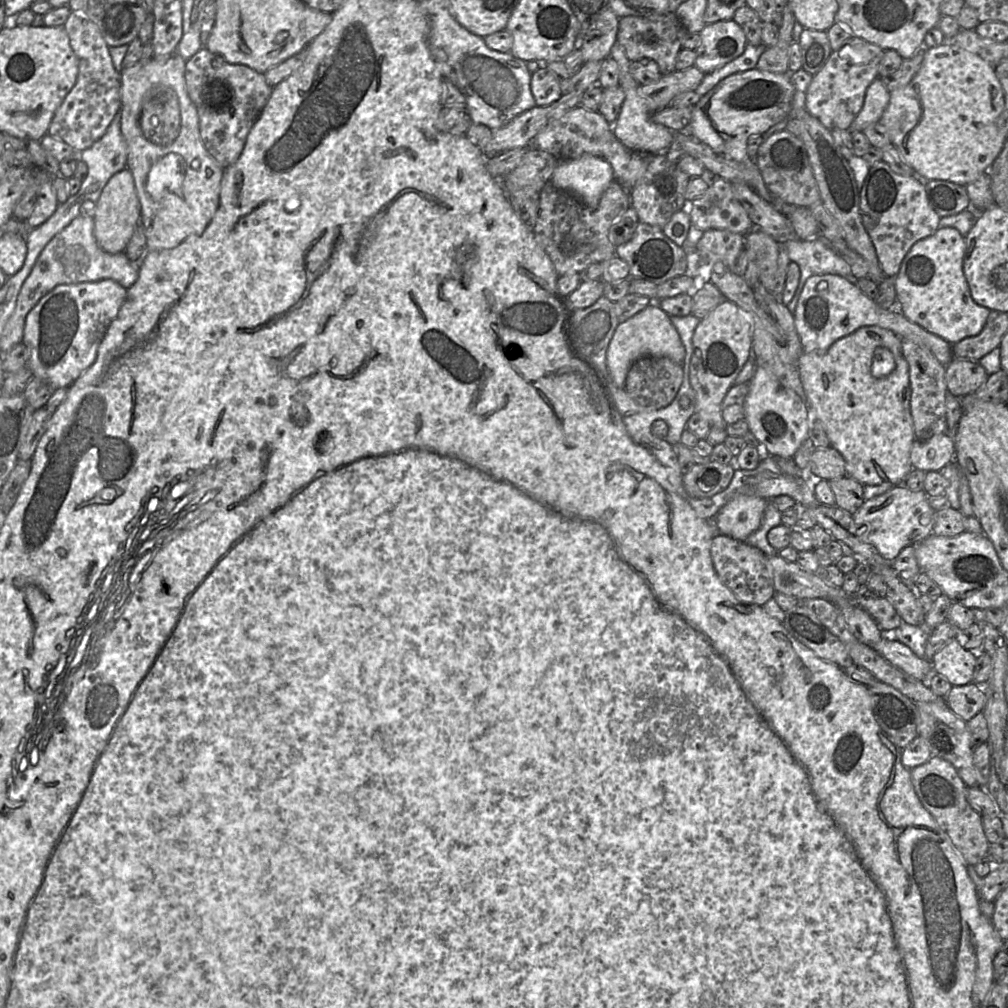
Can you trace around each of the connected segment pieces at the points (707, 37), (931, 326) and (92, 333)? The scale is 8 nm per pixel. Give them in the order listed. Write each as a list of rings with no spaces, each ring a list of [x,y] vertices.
[[[733,19],[706,24],[700,37],[694,67],[704,74],[740,57],[748,43],[743,29]]]
[[[939,227],[932,235],[917,241],[911,247],[902,261],[899,272],[894,277],[898,311],[909,321],[943,338],[951,345],[979,334],[991,311],[977,304],[971,296],[963,271],[965,253],[965,236],[954,227]]]
[[[114,280],[61,284],[42,297],[28,313],[22,343],[27,350],[27,367],[33,377],[47,381],[53,388],[71,386],[95,361],[106,330],[117,317],[127,289]]]

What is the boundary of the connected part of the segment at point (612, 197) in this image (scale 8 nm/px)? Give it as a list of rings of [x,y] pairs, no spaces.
[[[614,180],[595,209],[584,206],[577,198],[555,188],[549,181],[540,192],[538,218],[533,233],[559,276],[581,273],[590,265],[600,264],[615,255],[616,247],[608,237],[609,229],[630,207],[630,192]]]

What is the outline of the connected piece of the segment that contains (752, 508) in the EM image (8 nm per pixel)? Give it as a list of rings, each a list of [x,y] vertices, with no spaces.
[[[748,494],[732,497],[714,517],[719,534],[745,541],[760,527],[768,501]]]

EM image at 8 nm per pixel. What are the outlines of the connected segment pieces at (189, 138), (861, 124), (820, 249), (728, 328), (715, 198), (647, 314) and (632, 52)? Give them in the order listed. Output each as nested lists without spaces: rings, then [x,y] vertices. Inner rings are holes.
[[[174,53],[166,62],[155,59],[138,61],[134,66],[121,71],[121,133],[127,145],[126,168],[131,171],[134,178],[140,203],[140,224],[146,236],[147,251],[173,249],[189,237],[200,235],[210,223],[219,205],[224,170],[209,155],[201,140],[198,112],[186,90],[185,65],[186,61]],[[155,85],[172,88],[179,101],[180,131],[169,146],[158,146],[148,141],[140,126],[143,97]]]
[[[882,77],[876,78],[868,87],[864,105],[851,124],[849,130],[863,131],[870,124],[880,121],[890,101],[890,91],[884,84]]]
[[[822,236],[809,241],[795,240],[783,243],[791,262],[798,265],[800,277],[795,294],[787,306],[794,314],[796,305],[807,279],[813,275],[852,275],[848,263],[838,255]]]
[[[726,299],[700,320],[695,329],[692,338],[693,353],[689,379],[695,393],[695,412],[700,414],[710,426],[726,428],[727,424],[721,412],[722,401],[734,385],[746,361],[752,357],[753,333],[752,317],[738,305]]]
[[[715,178],[705,193],[688,203],[691,226],[702,232],[719,229],[745,236],[755,227],[736,198],[732,183]]]
[[[652,302],[643,311],[617,326],[606,354],[607,367],[613,383],[624,388],[626,376],[631,366],[638,359],[646,356],[667,357],[682,366],[685,359],[685,348],[678,332],[669,316],[656,302]]]
[[[672,12],[650,18],[628,16],[619,18],[616,42],[622,46],[630,63],[643,59],[653,60],[658,65],[661,75],[667,75],[675,71],[676,58],[683,49],[682,44],[687,34],[675,13]]]

